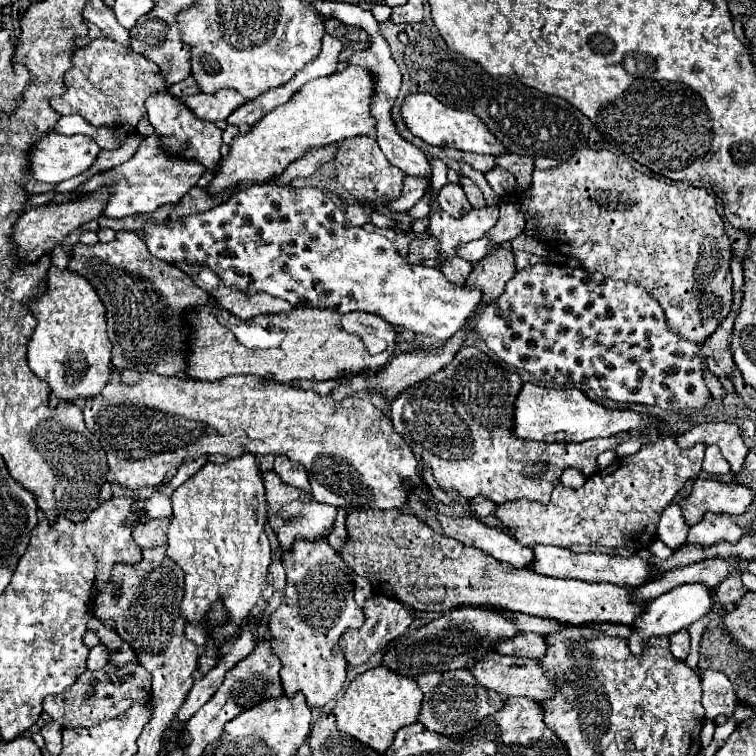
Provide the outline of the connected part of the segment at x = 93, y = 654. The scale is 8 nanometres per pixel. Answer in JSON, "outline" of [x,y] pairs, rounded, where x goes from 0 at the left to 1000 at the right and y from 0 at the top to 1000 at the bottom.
{"outline":[[[128,852],[120,862],[118,862],[118,873],[115,873],[115,886],[134,886],[139,878],[142,878],[142,870],[144,870],[144,862],[136,852]]]}

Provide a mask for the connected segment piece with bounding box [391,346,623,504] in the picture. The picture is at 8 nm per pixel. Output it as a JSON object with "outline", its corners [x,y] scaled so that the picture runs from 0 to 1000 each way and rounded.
{"outline":[[[612,458],[610,463],[604,463],[602,476],[594,484],[567,497],[565,503],[541,511],[517,534],[520,566],[525,574],[533,577],[533,582],[541,587],[546,601],[554,608],[560,608],[565,616],[570,616],[581,643],[591,648],[602,646],[612,659],[642,656],[660,667],[668,661],[697,659],[697,661],[721,667],[729,656],[729,648],[742,638],[742,627],[747,619],[769,622],[769,627],[779,632],[790,622],[790,603],[806,595],[808,587],[819,587],[824,582],[824,574],[816,574],[811,579],[787,579],[779,585],[755,587],[755,595],[753,595],[753,587],[747,585],[726,587],[726,585],[702,585],[702,582],[681,579],[676,574],[679,534],[689,511],[692,505],[684,495],[660,484],[652,474],[647,474],[634,460]]]}

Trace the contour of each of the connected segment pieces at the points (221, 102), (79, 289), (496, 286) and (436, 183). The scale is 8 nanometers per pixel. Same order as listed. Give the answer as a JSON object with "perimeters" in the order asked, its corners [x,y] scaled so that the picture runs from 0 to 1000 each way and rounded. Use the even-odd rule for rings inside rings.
{"perimeters":[[[[290,119],[284,124],[258,124],[258,127],[245,127],[239,130],[239,135],[266,159],[274,161],[287,161],[287,159],[298,159],[298,153],[303,153],[311,143],[316,143],[319,138],[324,138],[327,132],[313,124],[311,119]]],[[[67,352],[60,386],[46,392],[38,405],[46,413],[49,431],[36,452],[36,481],[67,511],[65,537],[73,540],[81,532],[97,532],[102,524],[131,521],[147,492],[147,452],[142,447],[139,405],[118,370],[94,357]]],[[[660,328],[647,333],[639,344],[634,344],[620,368],[618,378],[636,381],[642,397],[649,399],[668,384],[668,376],[681,365],[681,336],[676,328]]],[[[562,201],[562,206],[566,210],[570,222],[571,222],[571,231],[570,231],[570,242],[571,247],[575,253],[581,253],[587,245],[593,242],[591,237],[591,226],[593,221],[579,208],[575,208],[565,201]]]]}

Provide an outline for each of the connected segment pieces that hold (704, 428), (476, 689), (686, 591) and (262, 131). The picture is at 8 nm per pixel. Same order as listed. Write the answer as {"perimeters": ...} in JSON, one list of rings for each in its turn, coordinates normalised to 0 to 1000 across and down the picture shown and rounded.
{"perimeters":[[[[933,558],[922,561],[901,577],[901,590],[911,593],[922,585],[946,587],[951,590],[956,606],[964,611],[967,624],[978,624],[983,616],[983,606],[991,601],[988,590],[983,587],[978,563],[970,558]]],[[[594,886],[594,889],[573,889],[552,897],[554,910],[560,913],[557,944],[554,955],[562,966],[578,968],[586,974],[610,974],[631,958],[668,934],[668,926],[657,915],[647,915],[647,910],[636,910],[620,886]]],[[[906,772],[906,775],[896,775],[888,783],[872,788],[869,794],[858,796],[853,802],[853,810],[837,820],[835,825],[835,841],[829,844],[832,857],[837,862],[837,868],[848,868],[851,857],[856,854],[858,844],[872,844],[872,841],[888,841],[901,831],[914,828],[919,820],[930,817],[935,810],[940,807],[940,780],[935,775],[927,772]]],[[[459,87],[440,101],[406,108],[380,138],[366,140],[348,159],[332,167],[329,175],[313,177],[306,185],[306,198],[298,209],[292,209],[282,238],[274,243],[274,254],[287,259],[324,238],[337,243],[358,243],[388,212],[411,196],[467,180],[493,180],[496,161],[488,148],[491,130],[491,98],[475,87]]]]}

